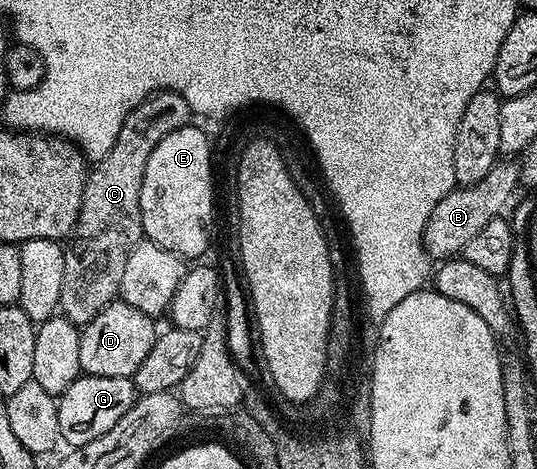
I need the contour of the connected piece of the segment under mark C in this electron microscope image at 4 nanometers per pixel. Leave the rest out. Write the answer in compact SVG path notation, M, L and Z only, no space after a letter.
M160 91L145 98L136 109L121 123L121 131L117 131L117 139L113 147L109 147L109 155L94 162L90 166L87 182L83 188L81 211L77 215L77 223L71 236L66 238L63 254L65 255L65 275L61 282L61 299L58 312L68 317L75 325L84 326L91 322L93 315L101 311L119 297L121 275L125 275L125 259L129 259L129 251L137 242L144 240L141 223L141 179L145 179L145 163L149 163L149 155L153 155L153 147L165 139L165 135L173 135L181 127L192 124L193 114L189 103L181 99L181 95Z

